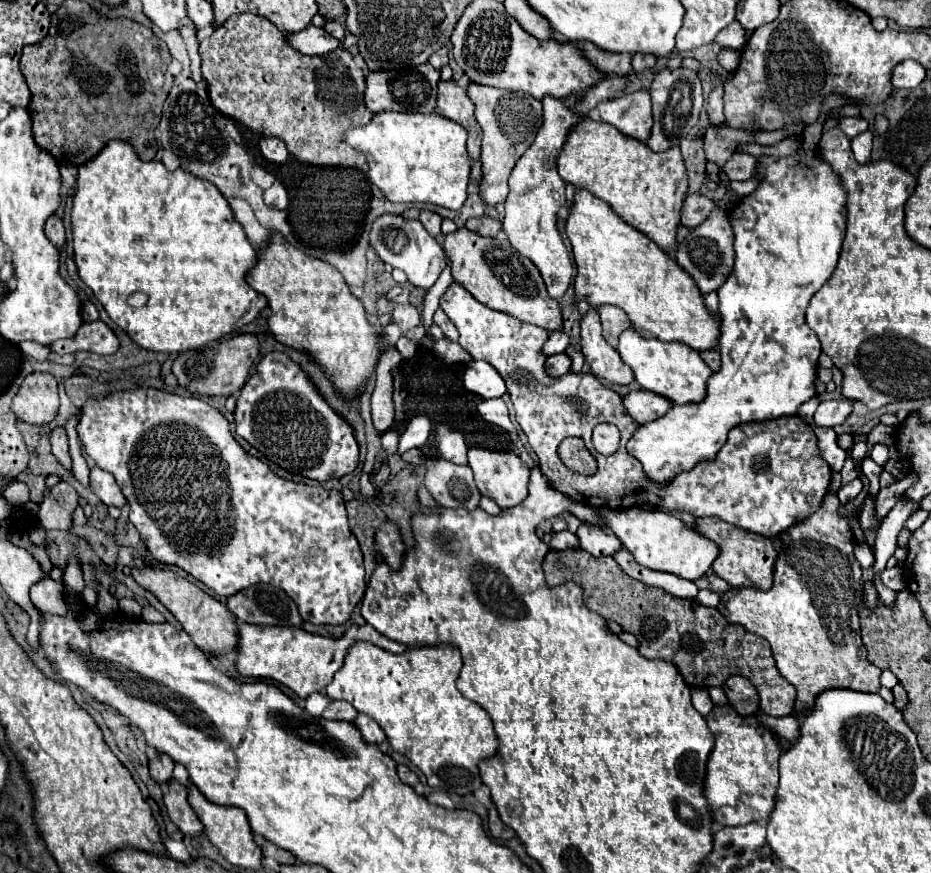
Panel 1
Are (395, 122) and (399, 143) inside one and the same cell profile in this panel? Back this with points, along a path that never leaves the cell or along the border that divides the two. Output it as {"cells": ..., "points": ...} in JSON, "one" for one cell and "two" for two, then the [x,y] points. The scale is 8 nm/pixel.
{"cells":"one","points":[[395,133]]}

